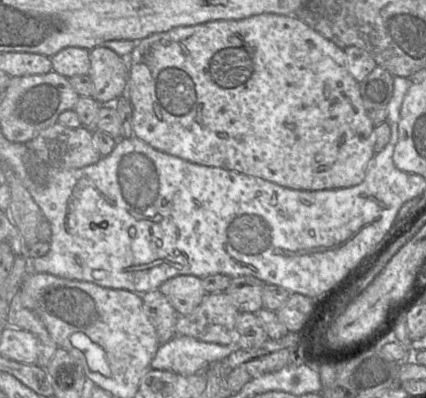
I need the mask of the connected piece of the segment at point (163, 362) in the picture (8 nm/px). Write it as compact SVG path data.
M174 336L160 344L150 367L189 376L204 371L210 363L239 350L236 343L207 343L191 336Z

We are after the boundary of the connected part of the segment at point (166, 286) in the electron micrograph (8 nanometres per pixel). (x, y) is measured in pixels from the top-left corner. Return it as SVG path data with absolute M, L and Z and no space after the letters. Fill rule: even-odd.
M178 275L165 281L158 290L167 298L178 315L190 314L207 294L202 279L194 275Z

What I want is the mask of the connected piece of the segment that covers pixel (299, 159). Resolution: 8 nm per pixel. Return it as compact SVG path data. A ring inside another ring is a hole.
M264 13L242 20L215 20L176 27L138 41L129 59L129 81L125 94L133 106L133 135L154 148L188 162L239 171L295 190L333 190L359 185L375 155L375 126L368 116L360 83L349 73L344 49L312 29L295 15Z

